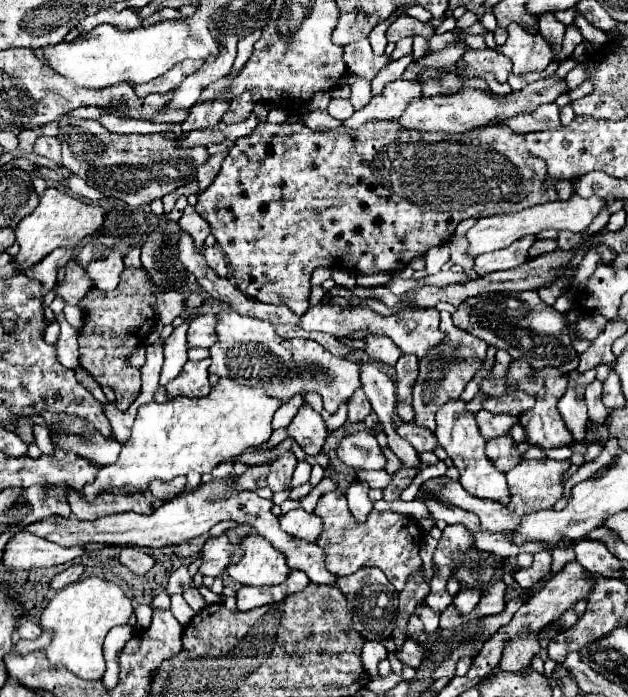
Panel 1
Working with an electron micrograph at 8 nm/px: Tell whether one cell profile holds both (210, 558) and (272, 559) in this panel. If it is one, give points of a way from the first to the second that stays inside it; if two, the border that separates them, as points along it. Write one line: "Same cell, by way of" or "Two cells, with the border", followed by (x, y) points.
Two cells, with the border (225, 533), (228, 535), (229, 543), (241, 548), (240, 561), (230, 562), (225, 569), (225, 573)

